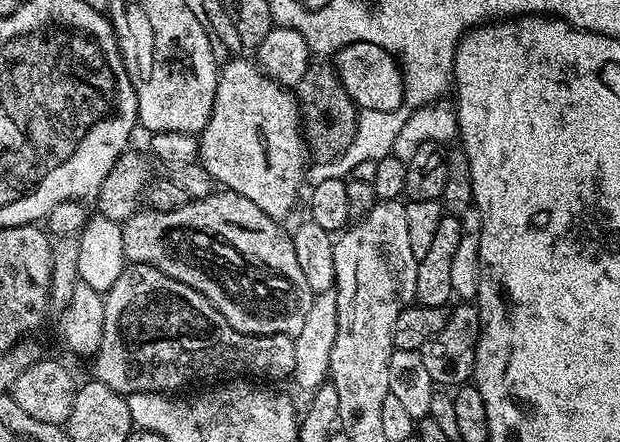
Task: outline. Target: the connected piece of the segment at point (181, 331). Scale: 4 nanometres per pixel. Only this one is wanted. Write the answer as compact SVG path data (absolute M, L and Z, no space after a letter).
M133 262L125 265L122 276L118 276L118 280L104 294L104 342L100 346L100 351L94 355L96 362L95 381L105 382L110 388L114 388L114 392L125 396L136 392L180 392L183 386L188 386L191 382L196 382L199 378L216 378L219 374L228 374L224 376L251 376L256 380L264 380L260 378L269 378L270 381L276 382L279 378L292 378L294 372L294 348L296 347L295 337L290 335L246 335L236 331L227 323L219 311L216 310L214 304L199 294L192 287L182 284L178 280L174 280L170 276L166 276L158 268L147 266L141 262Z

